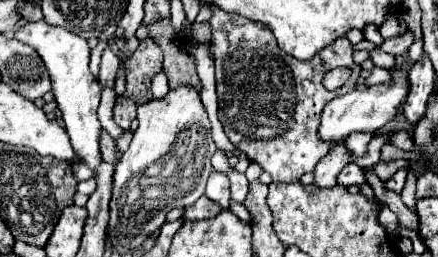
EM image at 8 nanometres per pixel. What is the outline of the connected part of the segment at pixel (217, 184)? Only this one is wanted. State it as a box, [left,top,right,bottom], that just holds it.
[205,171,231,209]

